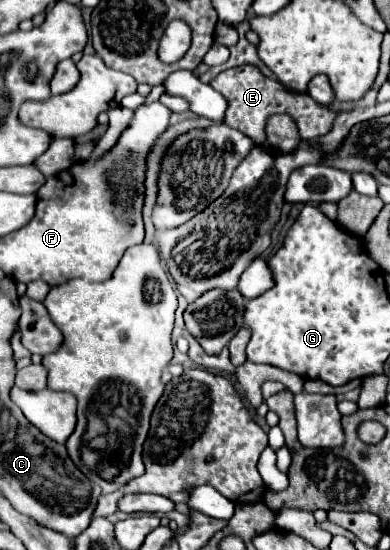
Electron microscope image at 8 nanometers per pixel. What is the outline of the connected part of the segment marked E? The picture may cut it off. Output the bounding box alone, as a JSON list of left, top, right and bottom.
[209,64,337,144]

